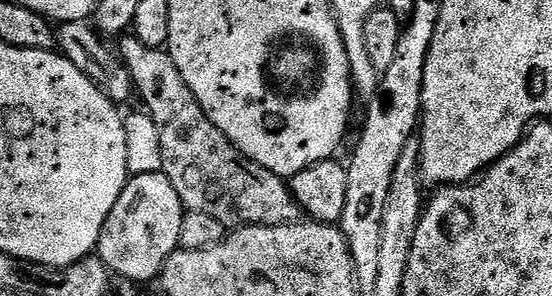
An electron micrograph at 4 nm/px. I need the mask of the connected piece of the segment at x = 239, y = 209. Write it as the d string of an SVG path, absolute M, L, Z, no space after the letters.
M132 34L121 37L122 52L120 59L126 65L130 80L136 89L137 99L146 103L150 111L150 120L158 131L158 152L162 155L160 171L172 182L176 194L180 194L180 202L186 212L209 214L216 218L227 230L251 228L252 226L280 226L297 221L300 209L290 193L290 185L283 177L272 174L272 170L264 170L256 162L249 160L227 136L204 114L200 102L196 102L196 94L188 90L188 82L180 78L180 70L176 70L176 62L172 62L169 51L161 48L144 46Z

